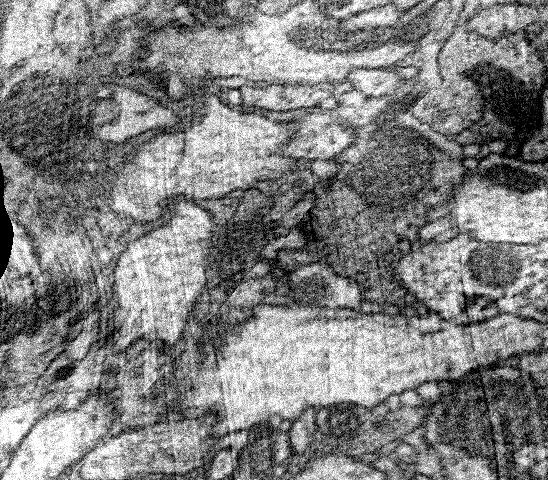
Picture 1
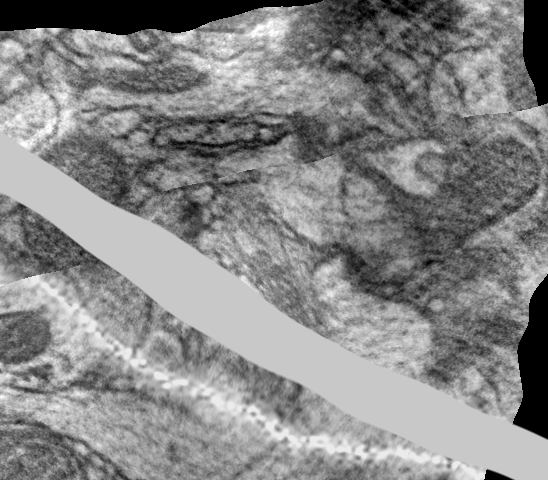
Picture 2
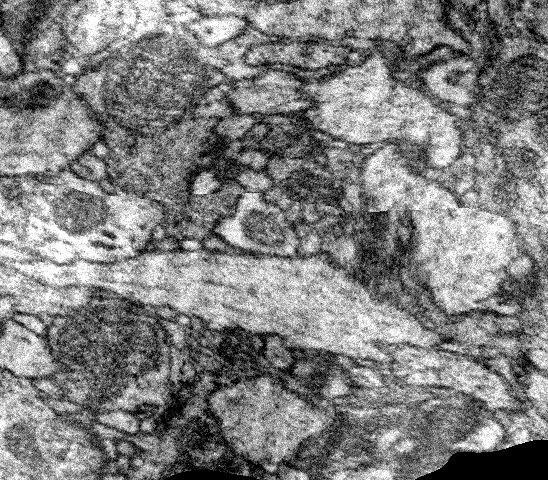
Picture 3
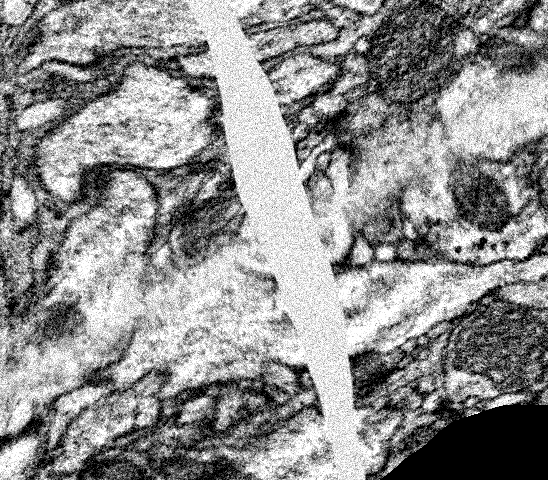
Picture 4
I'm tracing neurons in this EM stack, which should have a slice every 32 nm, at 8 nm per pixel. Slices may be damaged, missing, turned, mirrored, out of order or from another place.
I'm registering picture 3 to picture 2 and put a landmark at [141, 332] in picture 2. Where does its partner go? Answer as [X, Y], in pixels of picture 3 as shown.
[233, 206]

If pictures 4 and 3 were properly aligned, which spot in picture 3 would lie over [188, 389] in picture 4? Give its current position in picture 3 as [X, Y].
[363, 359]

